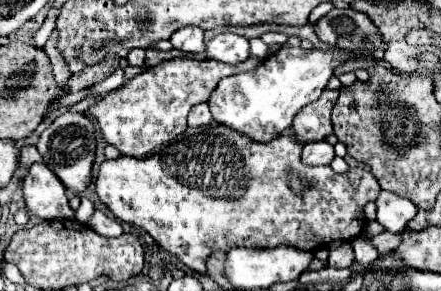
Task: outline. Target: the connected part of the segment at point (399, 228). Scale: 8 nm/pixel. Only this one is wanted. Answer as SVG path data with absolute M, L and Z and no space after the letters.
M385 190L379 192L375 204L377 204L377 222L381 222L389 232L403 232L409 220L417 214L417 206L413 206L413 202L397 198L397 194L389 194Z

